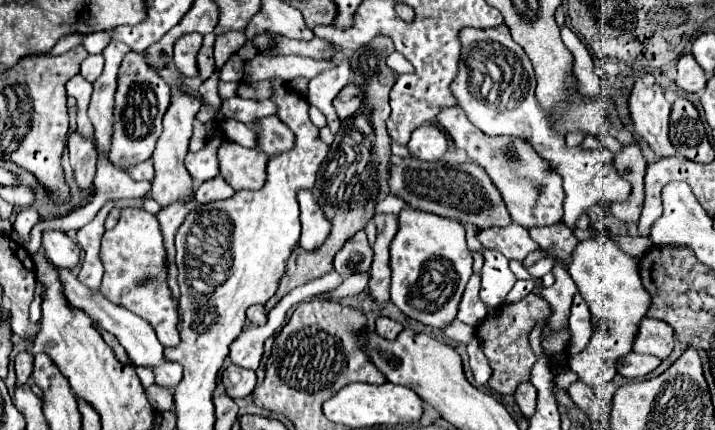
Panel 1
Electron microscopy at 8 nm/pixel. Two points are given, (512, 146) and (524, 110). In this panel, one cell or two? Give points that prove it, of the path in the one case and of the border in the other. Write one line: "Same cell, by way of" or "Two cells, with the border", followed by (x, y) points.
Two cells, with the border (466, 113), (468, 119), (486, 135), (507, 135), (525, 139), (533, 145), (533, 148), (545, 160), (552, 164), (552, 169), (555, 169), (560, 174)

